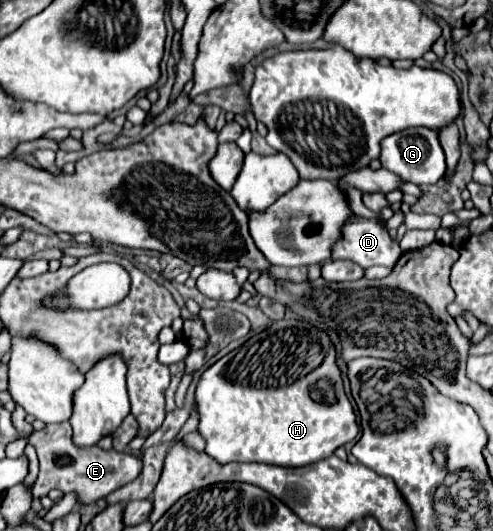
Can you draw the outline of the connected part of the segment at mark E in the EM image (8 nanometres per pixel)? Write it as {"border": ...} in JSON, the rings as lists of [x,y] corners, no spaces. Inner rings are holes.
{"border":[[[57,423],[57,425],[45,425],[41,431],[33,431],[27,437],[27,443],[35,447],[39,455],[39,477],[33,485],[33,497],[41,499],[51,489],[59,489],[63,493],[77,493],[77,503],[89,505],[103,497],[107,497],[111,491],[131,483],[141,473],[141,461],[137,461],[131,455],[123,455],[117,451],[103,451],[99,447],[93,449],[77,449],[71,441],[71,425]]]}

